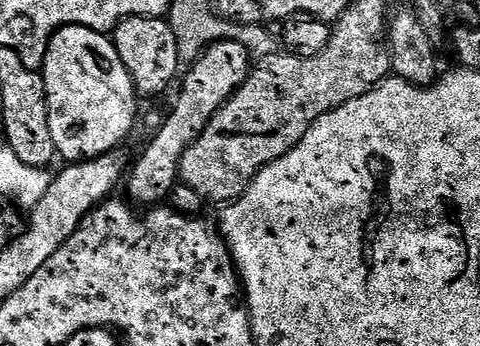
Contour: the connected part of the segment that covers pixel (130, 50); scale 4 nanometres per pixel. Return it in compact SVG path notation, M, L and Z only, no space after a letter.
M132 16L113 29L111 39L123 64L127 66L127 74L131 74L138 97L157 96L168 90L173 79L178 79L177 68L182 67L182 62L177 39L168 19L160 16Z

